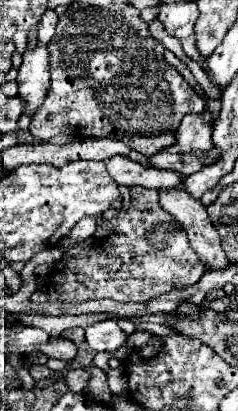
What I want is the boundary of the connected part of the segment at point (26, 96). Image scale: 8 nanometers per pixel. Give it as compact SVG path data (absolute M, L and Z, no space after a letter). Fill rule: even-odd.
M37 46L33 50L25 50L23 64L19 68L17 84L19 84L19 98L25 104L23 114L33 116L37 108L45 102L49 92L49 54L45 46Z

